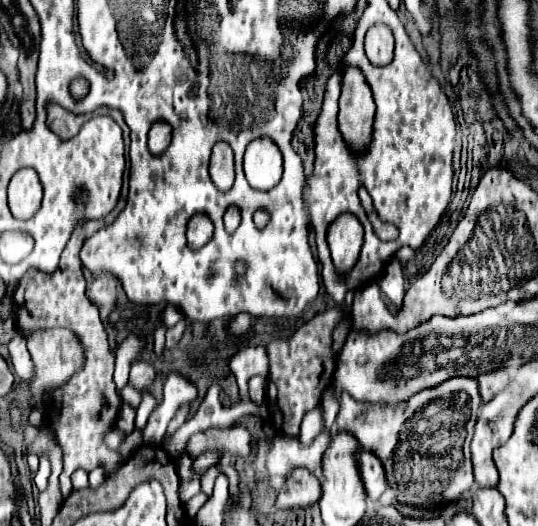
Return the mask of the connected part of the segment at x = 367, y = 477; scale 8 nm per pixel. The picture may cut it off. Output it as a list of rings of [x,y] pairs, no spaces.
[[[363,450],[359,454],[357,464],[359,464],[359,474],[361,474],[361,480],[363,480],[367,498],[371,498],[371,500],[379,498],[387,490],[387,480],[385,480],[385,474],[383,474],[383,464],[369,450]]]

